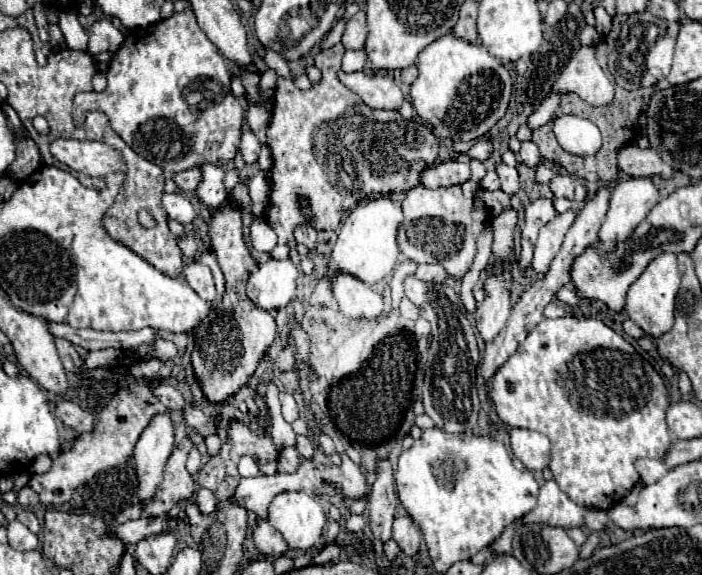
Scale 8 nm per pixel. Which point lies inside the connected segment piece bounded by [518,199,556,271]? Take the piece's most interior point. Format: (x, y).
(537, 214)

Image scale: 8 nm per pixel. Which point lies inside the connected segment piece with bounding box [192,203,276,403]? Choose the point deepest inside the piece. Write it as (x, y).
(229, 343)

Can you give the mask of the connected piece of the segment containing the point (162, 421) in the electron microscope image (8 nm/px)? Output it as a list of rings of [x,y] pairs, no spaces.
[[[158,413],[138,437],[134,447],[134,461],[138,469],[138,497],[148,501],[162,479],[164,463],[174,447],[174,423],[170,413]]]

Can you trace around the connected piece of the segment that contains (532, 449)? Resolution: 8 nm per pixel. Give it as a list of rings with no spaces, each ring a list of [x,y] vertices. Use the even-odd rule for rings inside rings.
[[[512,427],[510,429],[510,449],[516,459],[520,459],[528,469],[542,471],[548,467],[550,441],[546,435],[530,429]]]

